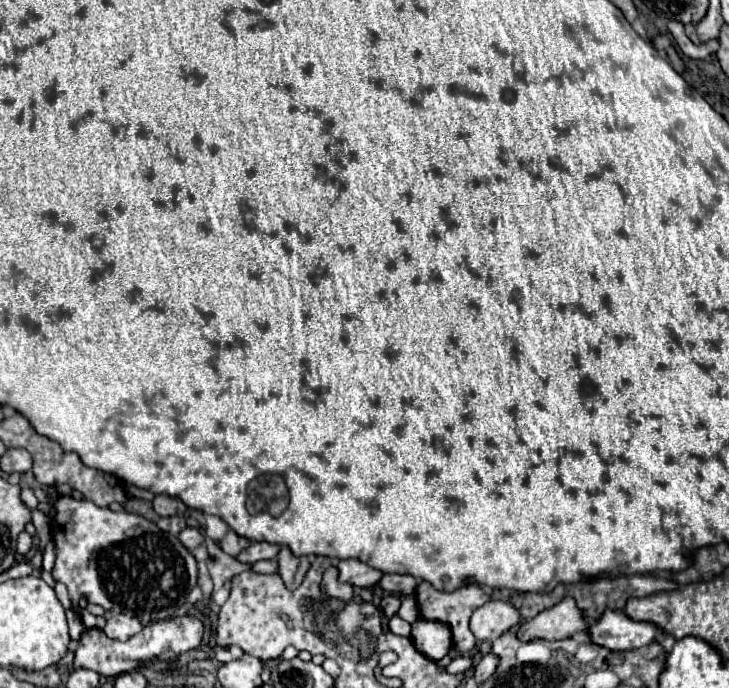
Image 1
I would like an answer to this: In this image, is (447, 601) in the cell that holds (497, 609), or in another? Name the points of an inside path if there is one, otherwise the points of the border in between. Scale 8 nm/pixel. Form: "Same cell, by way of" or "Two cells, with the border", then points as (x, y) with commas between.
Two cells, with the border (477, 641), (474, 633), (470, 630), (469, 621), (472, 614), (480, 606), (486, 604), (490, 598)

